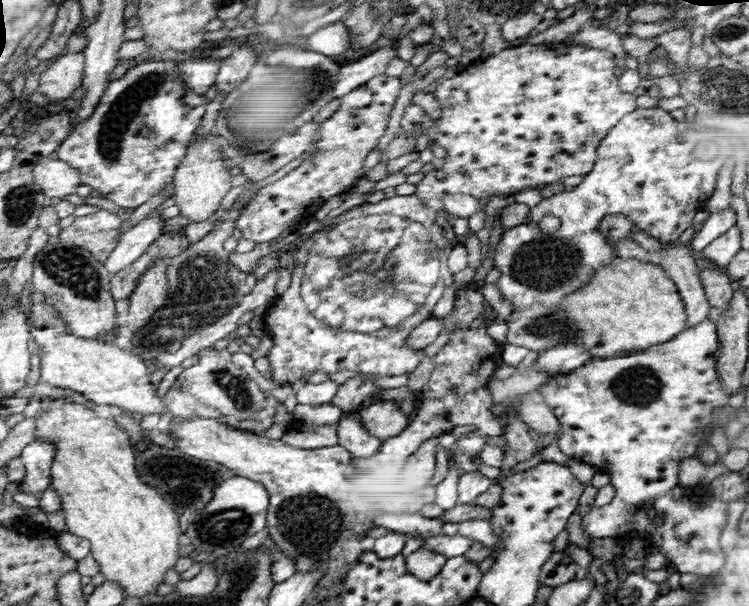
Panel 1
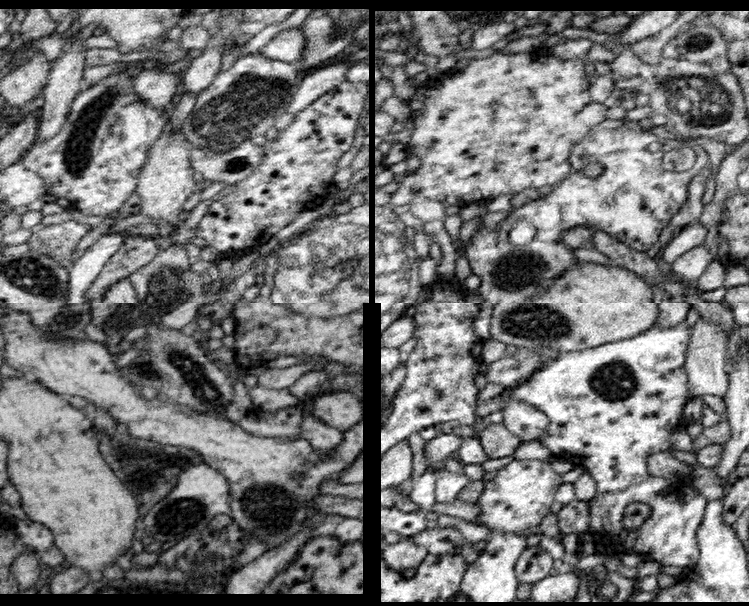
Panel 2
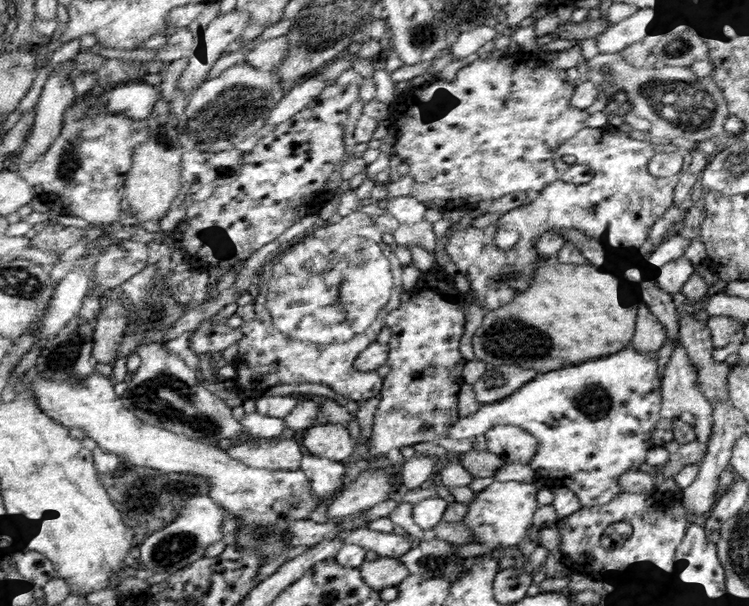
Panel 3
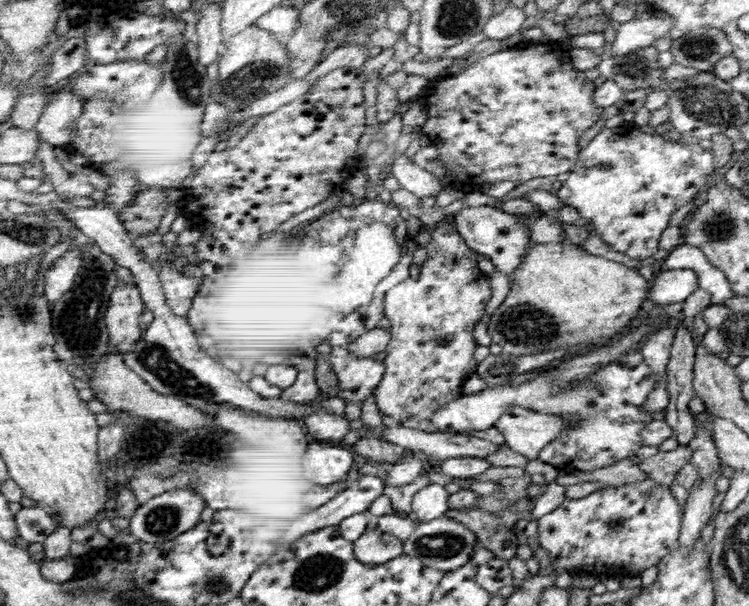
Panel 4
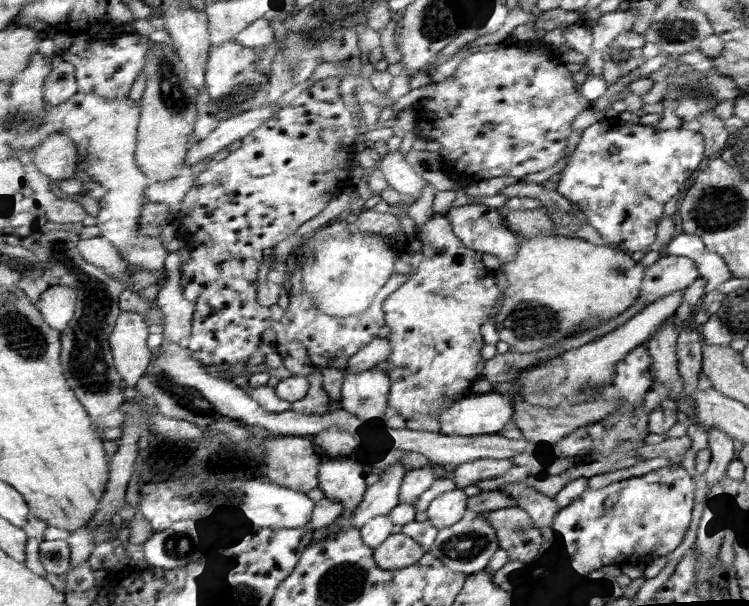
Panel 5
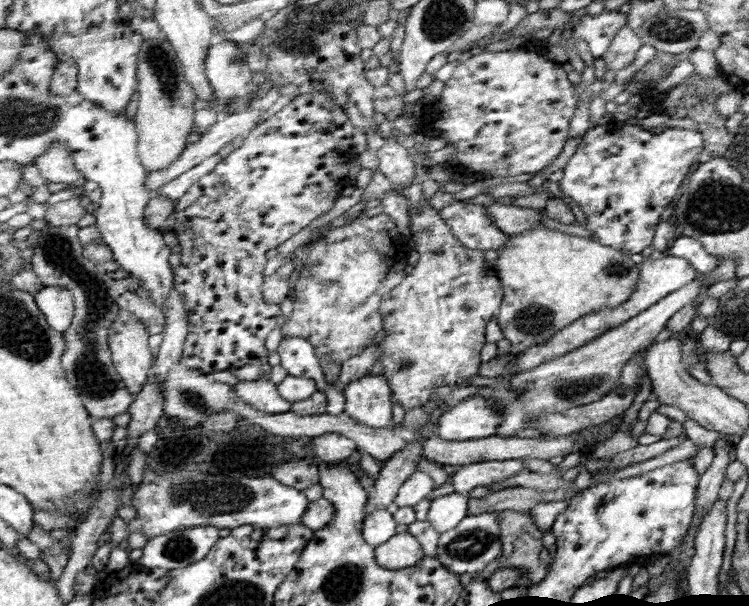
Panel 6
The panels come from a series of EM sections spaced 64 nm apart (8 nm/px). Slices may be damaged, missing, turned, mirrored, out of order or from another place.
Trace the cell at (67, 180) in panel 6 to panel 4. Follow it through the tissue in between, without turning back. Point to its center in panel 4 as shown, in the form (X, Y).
(57, 125)

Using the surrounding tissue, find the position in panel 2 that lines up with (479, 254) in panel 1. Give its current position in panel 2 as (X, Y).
(451, 263)

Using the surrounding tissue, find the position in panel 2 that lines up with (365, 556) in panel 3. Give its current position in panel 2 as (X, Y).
(386, 536)

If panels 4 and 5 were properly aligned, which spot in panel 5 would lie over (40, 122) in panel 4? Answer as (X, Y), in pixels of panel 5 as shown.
(31, 153)

